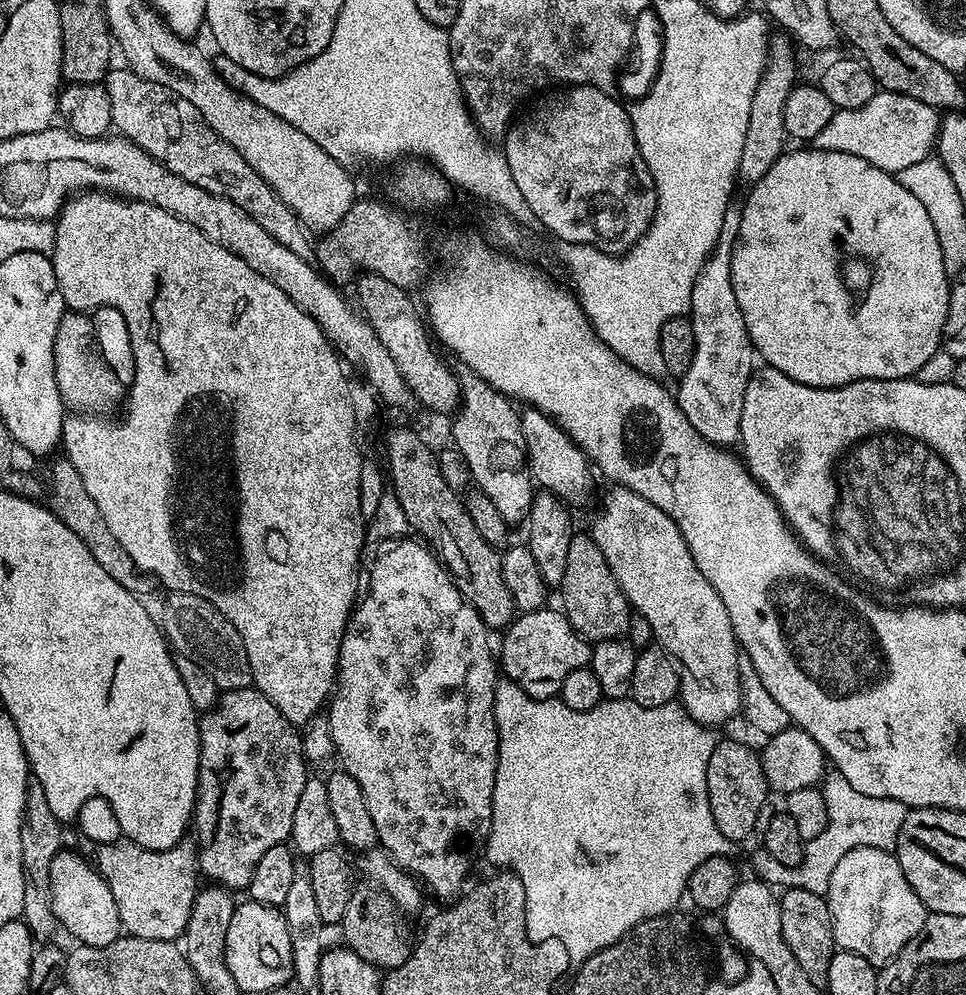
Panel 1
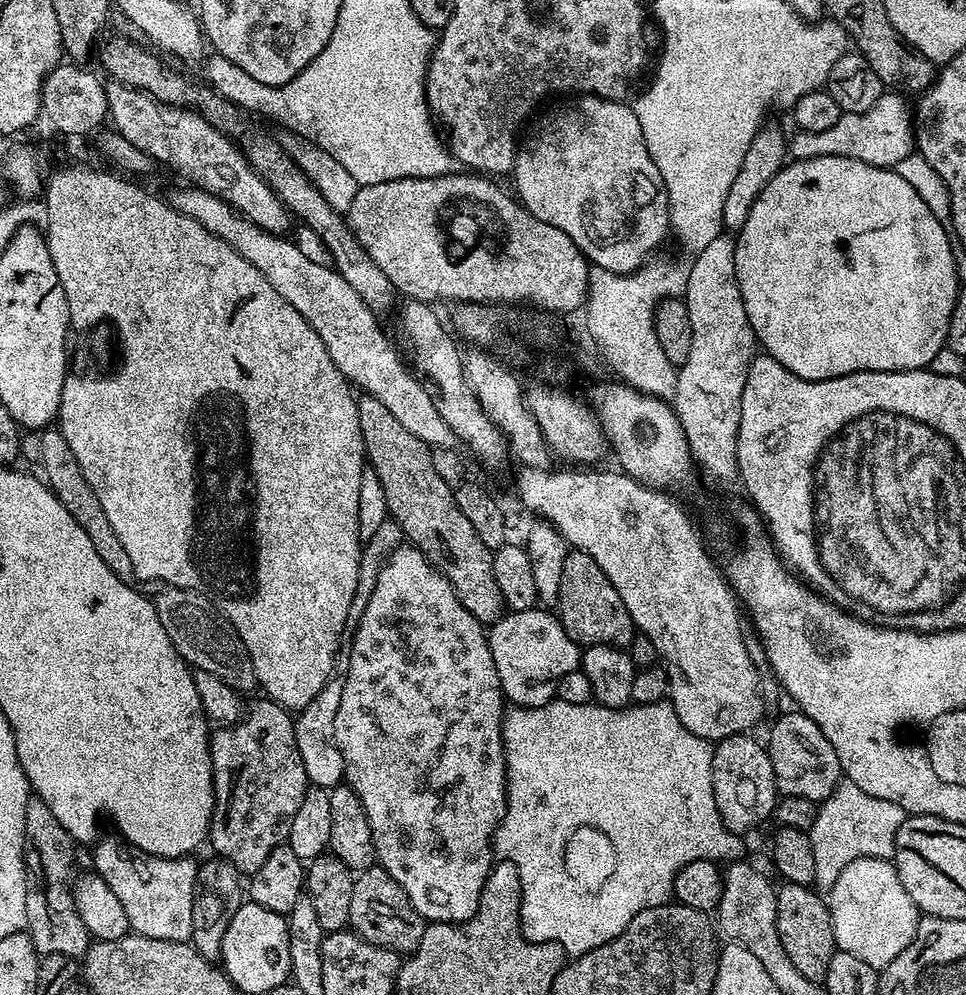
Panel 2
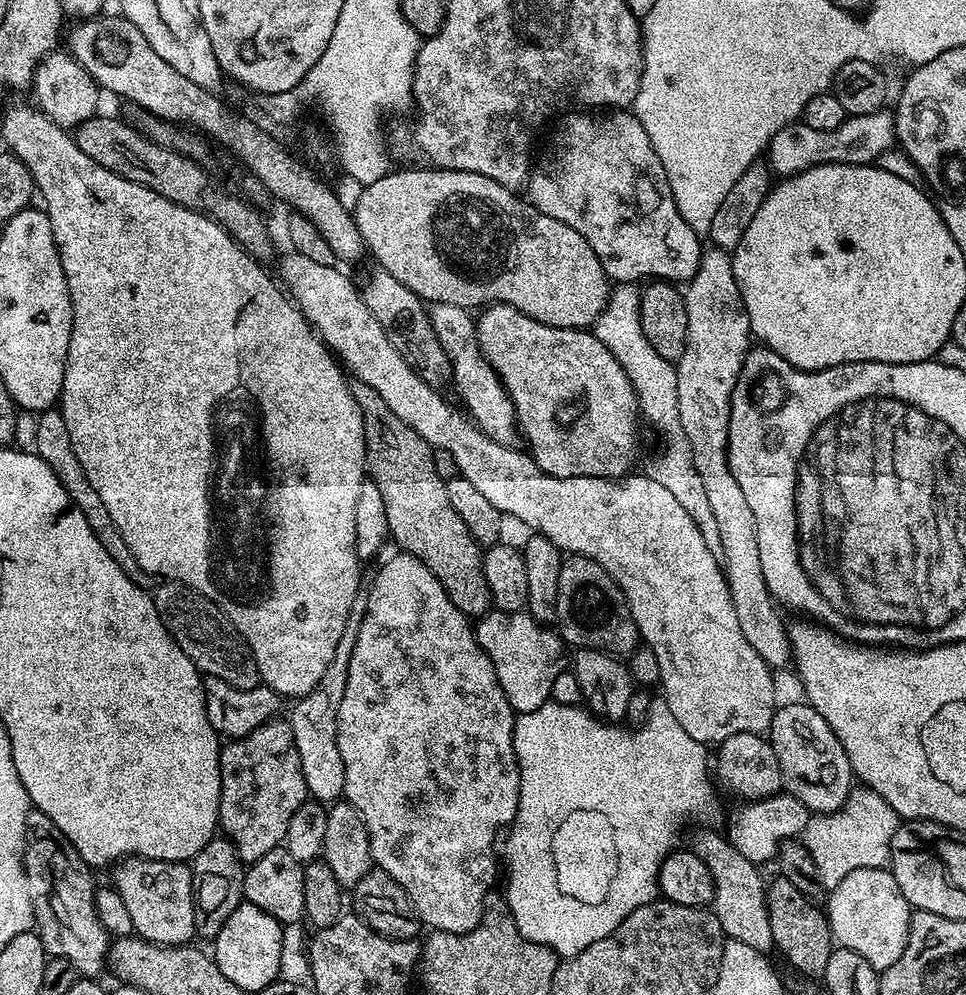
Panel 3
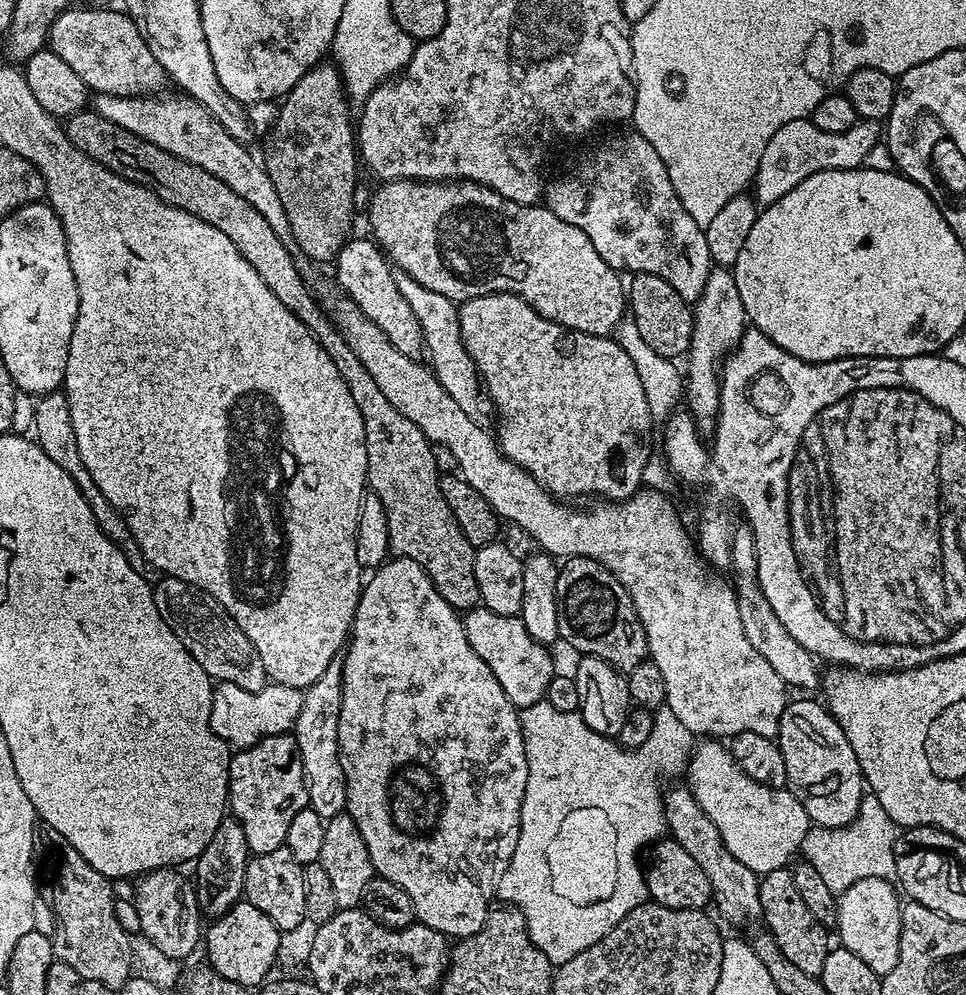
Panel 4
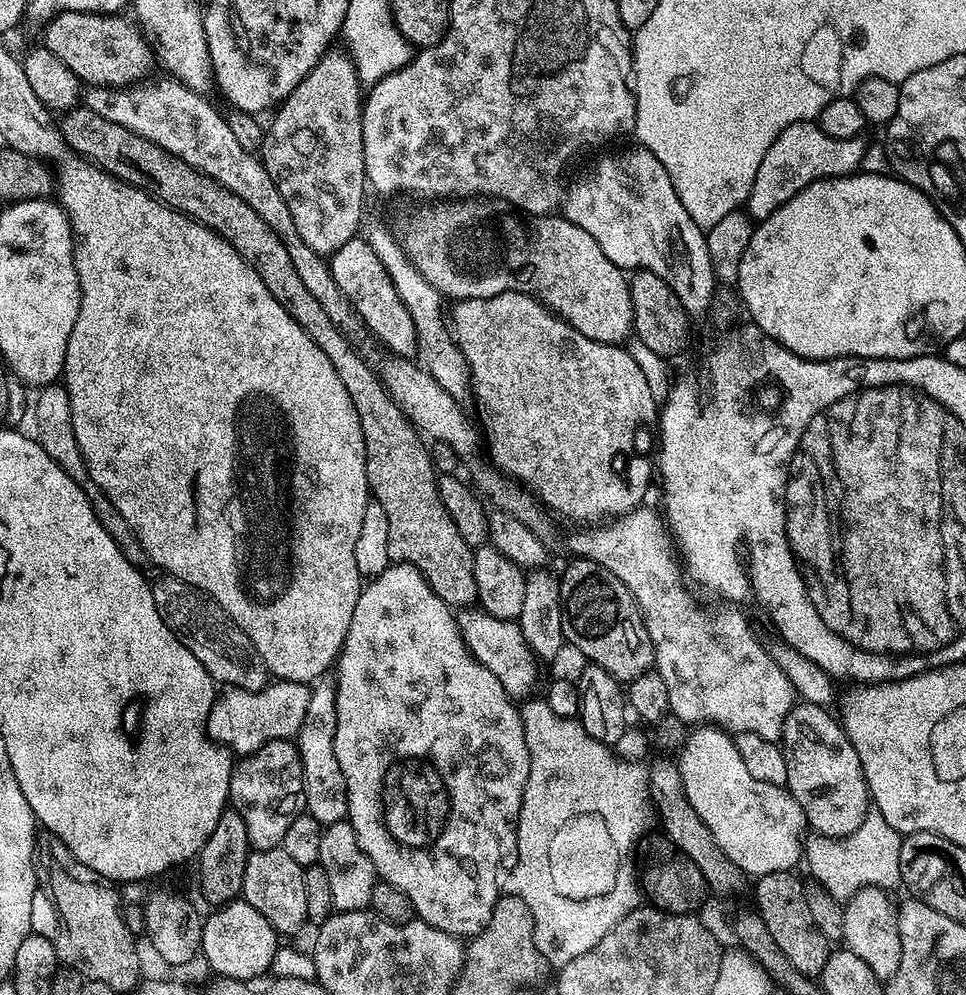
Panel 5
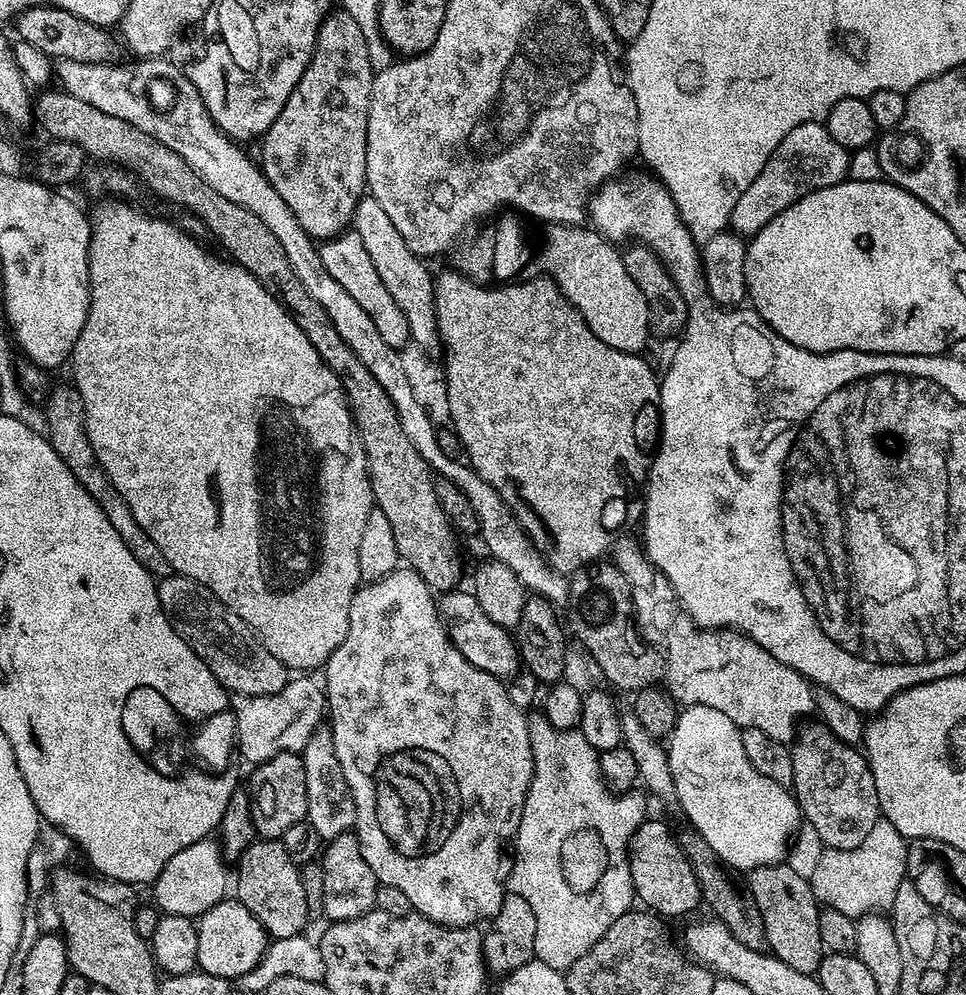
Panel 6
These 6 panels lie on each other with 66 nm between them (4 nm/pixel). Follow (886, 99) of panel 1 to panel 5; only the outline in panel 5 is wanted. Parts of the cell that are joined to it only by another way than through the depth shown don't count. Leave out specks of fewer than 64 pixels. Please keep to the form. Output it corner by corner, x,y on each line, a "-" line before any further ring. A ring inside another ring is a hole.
803,120
794,122
794,126
786,126
778,138
766,150
766,158
762,158
762,166
758,166
758,174
754,174
754,186
746,201
746,212
753,221
759,222
770,218
778,206
790,202
794,194
798,194
815,180
829,180
835,176
851,176
860,167
856,156
862,156
866,147
860,136
854,138
830,138
820,129
819,123

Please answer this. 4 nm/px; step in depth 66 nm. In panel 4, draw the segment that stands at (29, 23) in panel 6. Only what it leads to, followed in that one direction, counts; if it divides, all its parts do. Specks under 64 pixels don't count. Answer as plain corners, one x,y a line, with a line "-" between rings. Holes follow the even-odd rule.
69,7
48,32
48,48
76,72
93,93
141,96
161,93
167,74
152,54
137,24
125,11

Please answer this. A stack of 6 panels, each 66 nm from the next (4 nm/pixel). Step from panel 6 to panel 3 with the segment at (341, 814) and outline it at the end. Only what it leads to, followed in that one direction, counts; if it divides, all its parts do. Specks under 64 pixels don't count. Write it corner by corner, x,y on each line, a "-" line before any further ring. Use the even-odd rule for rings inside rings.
362,586
354,598
354,606
350,606
346,627
342,629
342,638
338,638
338,647
334,650
334,658
330,658
330,666
326,666
322,678
318,678
318,686
314,686
310,694
299,697
293,703
296,705
292,708
292,716
290,715
309,797
325,806
337,803
344,794
346,770
342,766
342,754
338,750
338,706
342,706
342,694
346,694
346,674
350,674
350,657
354,654
354,642
358,642
358,630
362,630
362,618
366,618
367,601
368,588

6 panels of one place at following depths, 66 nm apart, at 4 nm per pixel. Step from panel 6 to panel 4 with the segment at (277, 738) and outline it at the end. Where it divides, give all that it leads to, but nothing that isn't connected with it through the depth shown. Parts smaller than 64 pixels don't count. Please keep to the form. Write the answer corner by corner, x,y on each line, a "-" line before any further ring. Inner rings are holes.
234,682
217,683
212,690
210,726
218,738
222,738
233,749
249,748
267,736
283,736
296,727
298,712
302,710
303,691
290,686
264,685
262,690
242,690

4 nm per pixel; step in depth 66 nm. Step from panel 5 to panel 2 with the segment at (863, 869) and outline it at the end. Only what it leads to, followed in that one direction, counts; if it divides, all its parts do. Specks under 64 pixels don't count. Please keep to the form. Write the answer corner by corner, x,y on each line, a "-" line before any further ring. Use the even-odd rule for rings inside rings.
841,779
817,807
812,827
807,829
810,846
814,846
815,887
824,894
831,892
838,874
842,874
854,858
892,860
896,854
898,826
902,826
904,819
902,806
894,806
894,802
886,802
886,798
874,798
874,794
866,794
866,790
854,786
854,782

